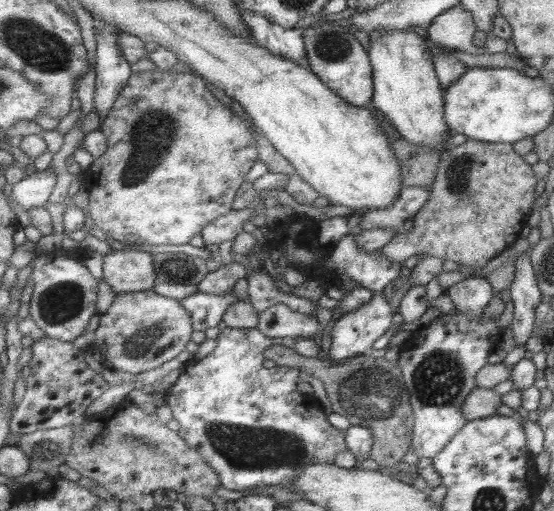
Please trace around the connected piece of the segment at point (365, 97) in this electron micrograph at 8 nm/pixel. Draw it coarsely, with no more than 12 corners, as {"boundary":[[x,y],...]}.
{"boundary":[[342,21],[303,32],[313,71],[343,100],[373,98],[370,58]]}

